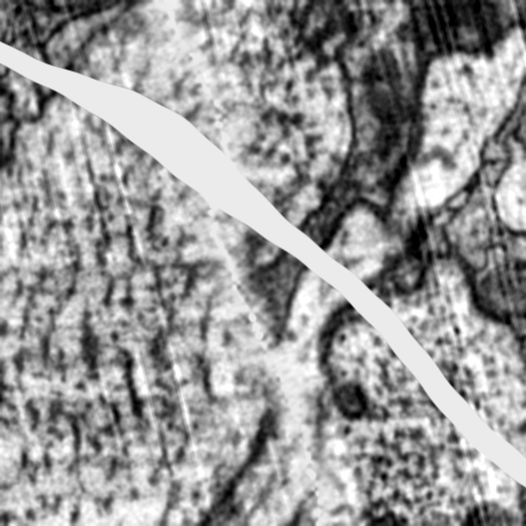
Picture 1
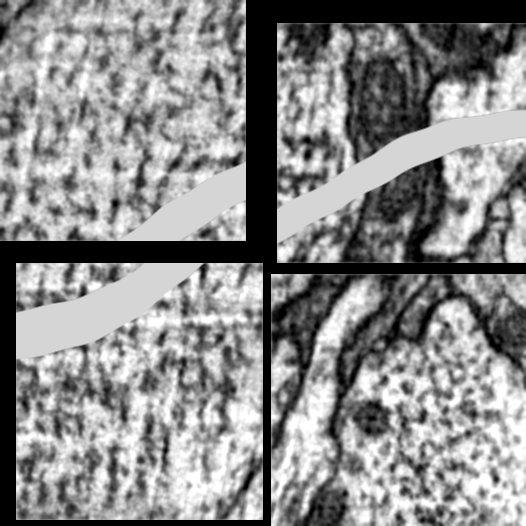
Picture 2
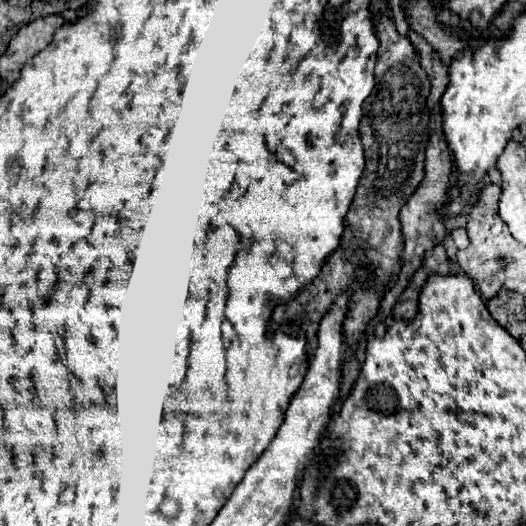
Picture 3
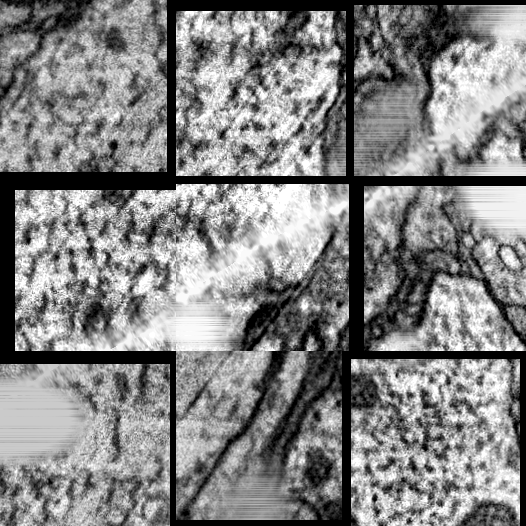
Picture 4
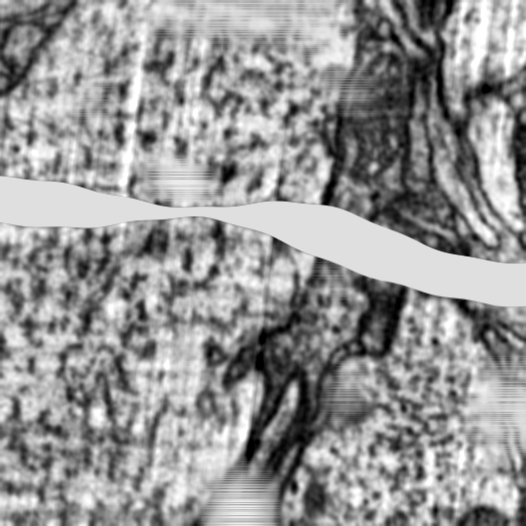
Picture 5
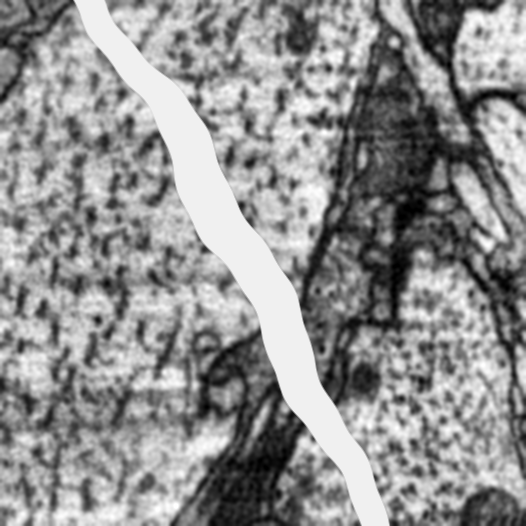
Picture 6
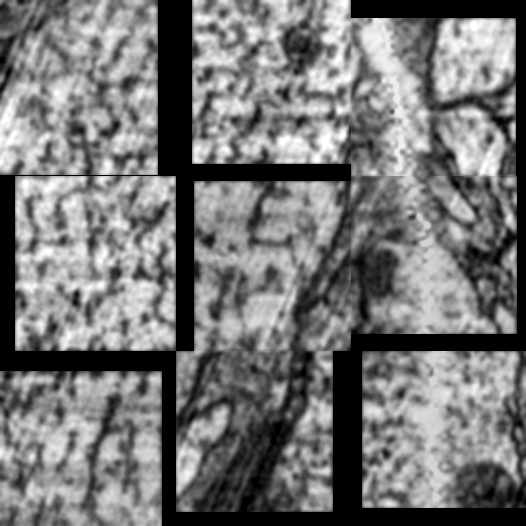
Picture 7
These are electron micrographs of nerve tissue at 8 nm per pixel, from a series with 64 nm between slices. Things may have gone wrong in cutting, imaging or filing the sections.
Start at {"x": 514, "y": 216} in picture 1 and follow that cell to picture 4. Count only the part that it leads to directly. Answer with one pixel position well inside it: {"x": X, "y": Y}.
{"x": 504, "y": 159}

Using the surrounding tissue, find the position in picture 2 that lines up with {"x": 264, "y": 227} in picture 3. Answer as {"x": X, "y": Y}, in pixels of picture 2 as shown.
{"x": 236, "y": 215}

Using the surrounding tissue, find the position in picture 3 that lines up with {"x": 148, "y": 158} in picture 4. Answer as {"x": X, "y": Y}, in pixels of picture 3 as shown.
{"x": 146, "y": 151}

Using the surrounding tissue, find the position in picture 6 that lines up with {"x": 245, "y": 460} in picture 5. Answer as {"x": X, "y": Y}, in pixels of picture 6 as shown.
{"x": 235, "y": 444}

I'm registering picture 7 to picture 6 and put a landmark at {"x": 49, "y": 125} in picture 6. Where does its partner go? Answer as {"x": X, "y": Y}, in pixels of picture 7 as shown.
{"x": 47, "y": 127}

